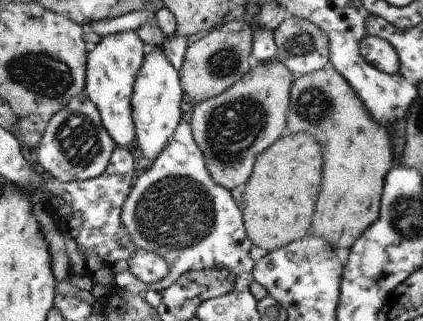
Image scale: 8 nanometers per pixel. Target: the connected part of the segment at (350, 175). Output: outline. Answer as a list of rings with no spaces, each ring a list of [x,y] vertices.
[[[331,64],[320,71],[296,77],[292,86],[292,106],[289,108],[286,131],[297,134],[308,132],[318,144],[322,144],[322,156],[326,156],[326,176],[322,178],[320,198],[317,200],[314,232],[310,235],[324,237],[331,245],[347,254],[361,237],[362,232],[370,227],[381,213],[380,194],[386,172],[392,168],[392,148],[390,136],[384,125],[374,121],[365,104],[348,81]]]

